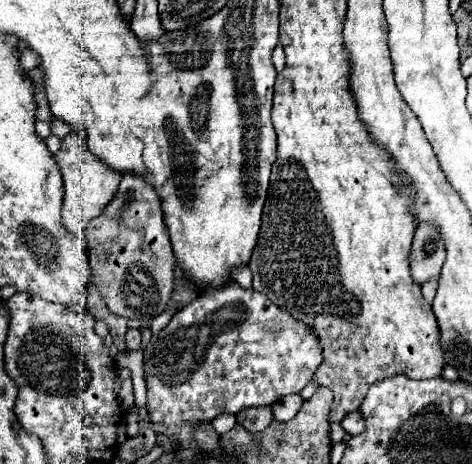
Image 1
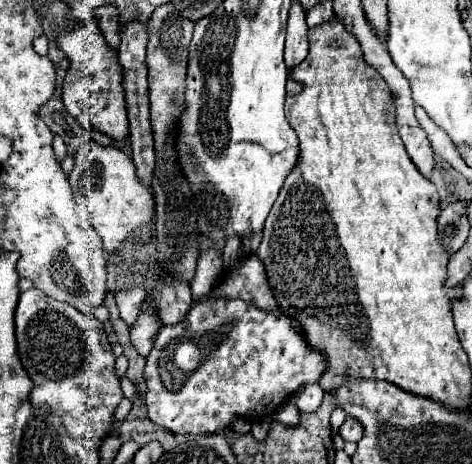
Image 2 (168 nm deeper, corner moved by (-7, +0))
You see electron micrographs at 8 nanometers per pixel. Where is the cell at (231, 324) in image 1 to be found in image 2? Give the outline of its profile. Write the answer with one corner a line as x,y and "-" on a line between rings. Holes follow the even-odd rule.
203,299
197,301
195,307
189,311
187,319
177,325
167,325
161,329
151,355
147,357
145,365
145,405
149,419
165,427
175,435
199,435
199,433
217,433
231,425
235,417
259,419
269,417
275,409
279,409
287,397
291,397
299,387
317,383
325,369
325,355
313,351
291,319
277,317
273,313
263,313
255,309
251,303
241,299
227,301
227,299
-
191,341
201,349
201,363
195,371
185,373
175,365
173,359
173,343

